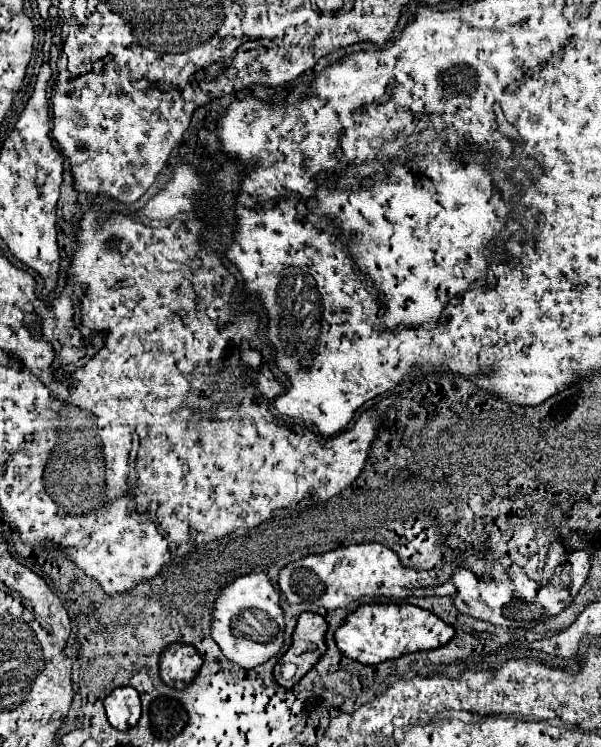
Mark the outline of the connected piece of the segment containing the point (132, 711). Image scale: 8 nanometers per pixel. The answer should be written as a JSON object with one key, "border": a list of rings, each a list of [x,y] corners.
{"border":[[[132,687],[114,689],[106,697],[104,707],[106,707],[110,725],[118,731],[132,729],[140,719],[140,697],[138,697],[138,691]]]}

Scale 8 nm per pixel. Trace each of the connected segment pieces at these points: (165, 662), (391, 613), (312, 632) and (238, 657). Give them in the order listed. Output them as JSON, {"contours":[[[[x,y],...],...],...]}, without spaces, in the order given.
{"contours":[[[[172,643],[160,655],[160,677],[168,687],[188,687],[202,667],[202,657],[196,649],[184,643]]],[[[362,605],[350,613],[344,625],[336,631],[338,649],[364,665],[378,665],[388,659],[398,659],[406,653],[438,649],[454,637],[454,629],[434,613],[414,605]]],[[[302,613],[298,617],[298,625],[292,635],[292,647],[280,659],[282,663],[294,663],[298,667],[296,677],[288,683],[288,687],[296,685],[326,653],[326,631],[328,621],[322,615]]],[[[250,573],[234,579],[228,587],[224,587],[224,593],[220,593],[212,617],[212,637],[220,645],[226,659],[250,671],[280,651],[284,643],[280,623],[286,627],[284,611],[280,607],[280,591],[272,585],[266,573]]]]}

